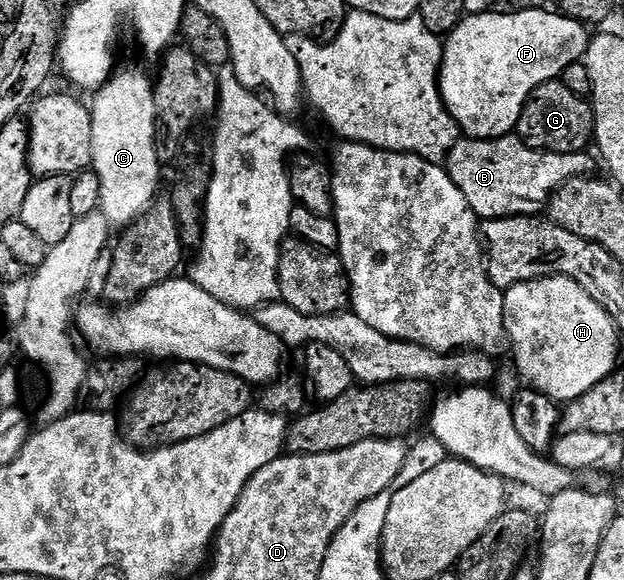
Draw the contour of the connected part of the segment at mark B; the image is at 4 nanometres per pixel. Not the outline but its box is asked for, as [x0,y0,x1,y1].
[449,134,594,221]

